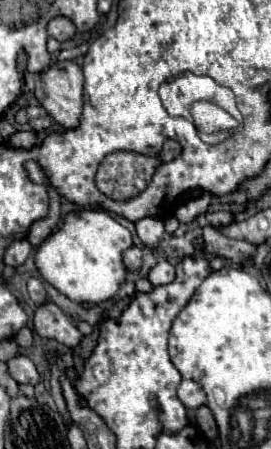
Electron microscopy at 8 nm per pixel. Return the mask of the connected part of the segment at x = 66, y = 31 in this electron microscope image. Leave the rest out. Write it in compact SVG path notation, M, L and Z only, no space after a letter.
M55 17L47 25L47 33L49 33L49 37L53 37L57 41L67 41L75 35L75 27L73 27L73 23L69 23L69 19Z

